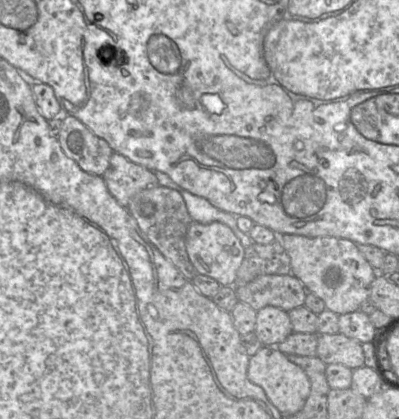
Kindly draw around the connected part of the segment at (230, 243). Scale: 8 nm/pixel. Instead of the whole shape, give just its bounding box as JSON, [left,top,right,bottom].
[186,222,245,286]

